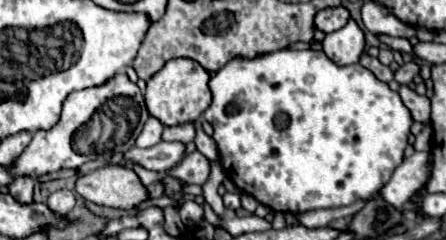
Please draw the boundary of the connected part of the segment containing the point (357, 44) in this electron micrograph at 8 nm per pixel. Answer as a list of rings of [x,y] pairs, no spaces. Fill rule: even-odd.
[[[350,18],[344,28],[326,34],[322,46],[330,60],[338,64],[354,64],[360,60],[360,54],[364,50],[364,32],[356,20]]]

